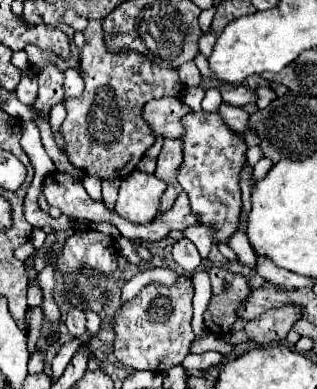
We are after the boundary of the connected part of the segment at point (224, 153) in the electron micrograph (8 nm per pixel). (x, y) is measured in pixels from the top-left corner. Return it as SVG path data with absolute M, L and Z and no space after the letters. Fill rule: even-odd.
M190 113L182 119L184 123L184 161L178 167L178 183L190 199L190 209L202 225L212 227L214 243L228 243L228 239L238 231L242 201L238 175L246 163L248 145L240 135L236 135L218 113Z

